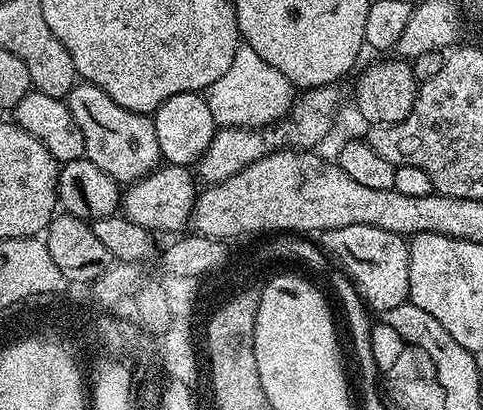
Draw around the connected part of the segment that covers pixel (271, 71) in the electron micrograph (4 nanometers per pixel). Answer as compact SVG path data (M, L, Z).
M241 42L235 50L235 58L231 58L231 67L207 89L204 97L207 106L211 106L211 118L221 128L268 126L278 123L292 108L295 89L275 66L267 66L249 44Z

